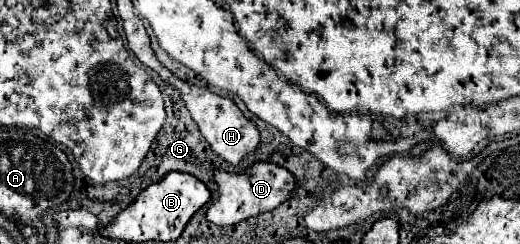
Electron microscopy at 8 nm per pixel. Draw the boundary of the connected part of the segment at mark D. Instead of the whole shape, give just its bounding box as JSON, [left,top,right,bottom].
[207,162,297,226]

